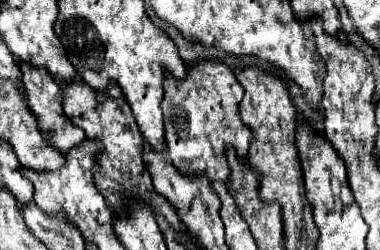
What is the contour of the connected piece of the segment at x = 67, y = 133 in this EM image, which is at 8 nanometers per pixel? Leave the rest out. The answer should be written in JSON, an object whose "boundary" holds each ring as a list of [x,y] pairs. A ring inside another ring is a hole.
{"boundary":[[[19,63],[21,67],[21,79],[23,79],[23,87],[25,87],[25,95],[27,95],[27,103],[31,107],[31,111],[39,117],[39,127],[47,139],[49,145],[59,147],[59,151],[67,151],[71,147],[77,147],[83,143],[85,139],[85,131],[81,127],[75,127],[71,123],[71,119],[67,119],[63,105],[61,105],[61,87],[59,83],[55,83],[55,79],[51,79],[51,75],[47,75],[47,71],[43,69],[35,69],[35,67],[23,67],[23,63]]]}

